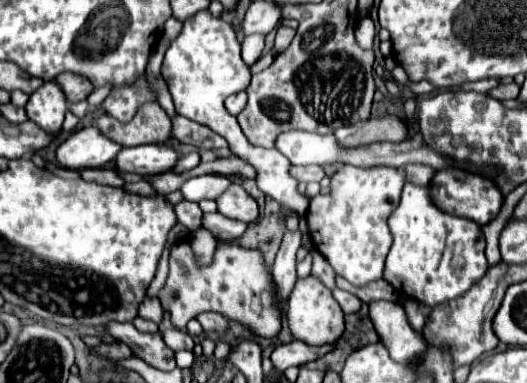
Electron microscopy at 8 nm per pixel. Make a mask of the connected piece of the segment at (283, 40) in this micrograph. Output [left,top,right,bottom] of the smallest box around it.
[274,25,296,55]

